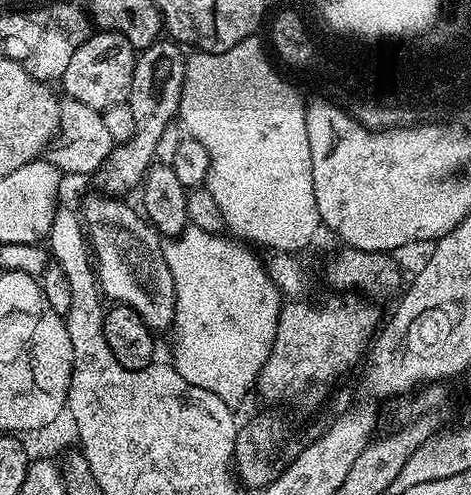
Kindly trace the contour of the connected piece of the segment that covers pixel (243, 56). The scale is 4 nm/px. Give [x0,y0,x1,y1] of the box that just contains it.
[178,36,320,252]

